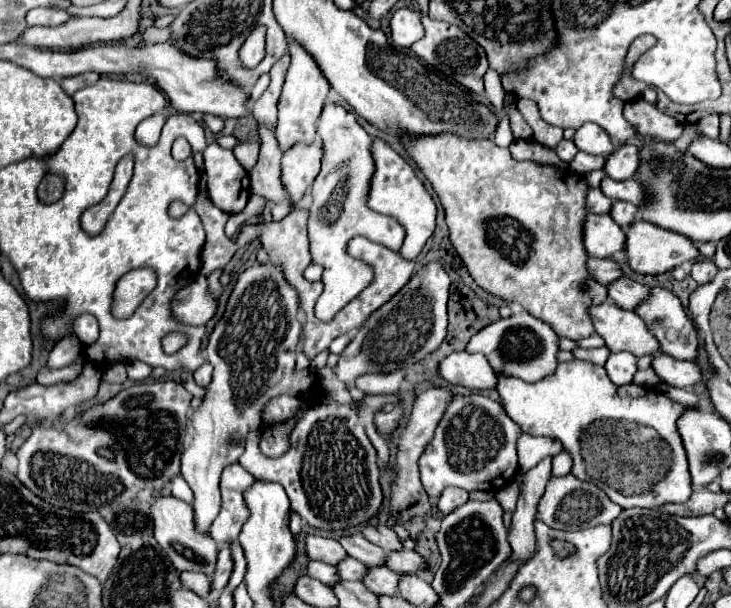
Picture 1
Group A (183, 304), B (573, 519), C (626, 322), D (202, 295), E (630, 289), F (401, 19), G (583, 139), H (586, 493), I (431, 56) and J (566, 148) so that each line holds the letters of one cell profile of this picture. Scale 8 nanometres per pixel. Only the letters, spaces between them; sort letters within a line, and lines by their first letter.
A D
B H
C
E
F
G
I
J

